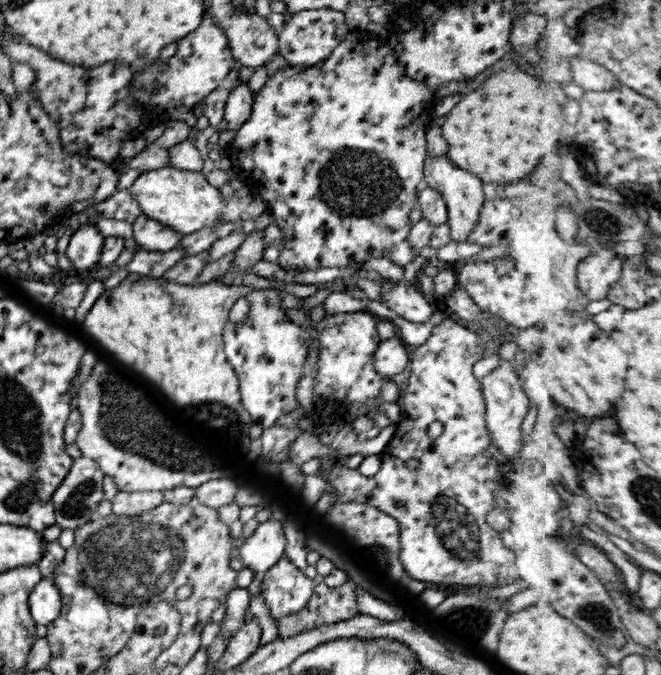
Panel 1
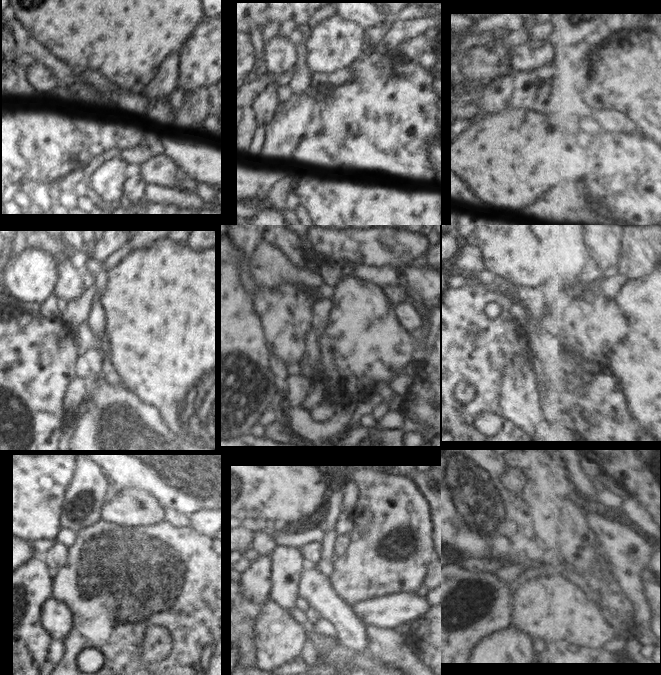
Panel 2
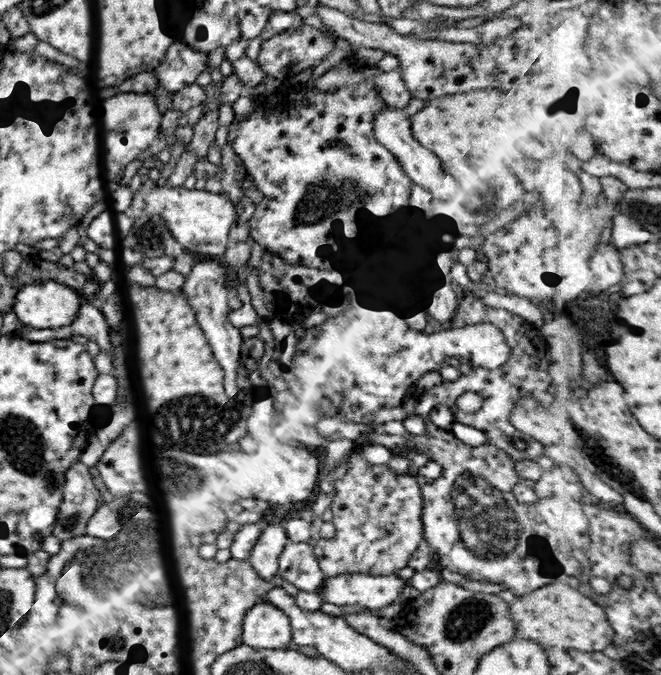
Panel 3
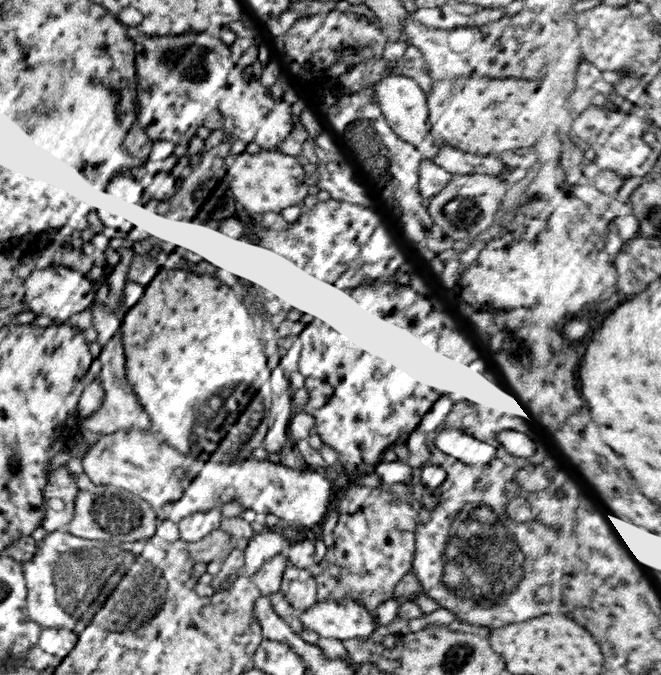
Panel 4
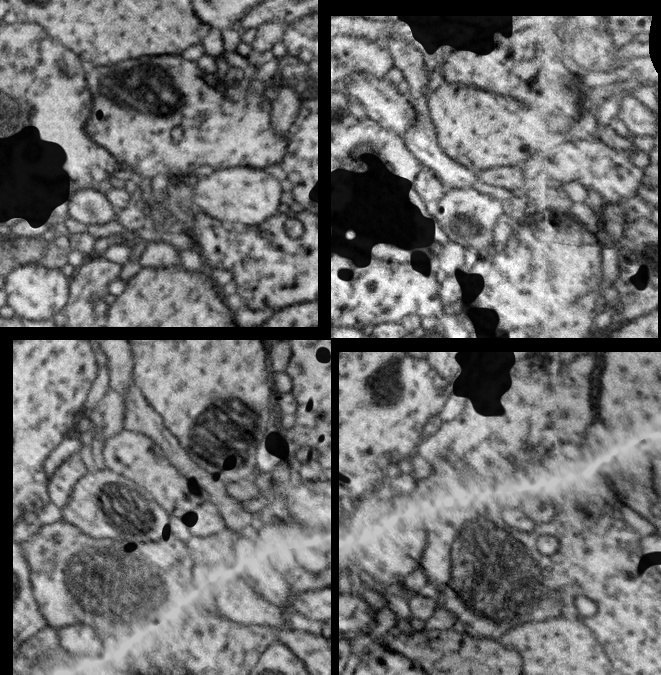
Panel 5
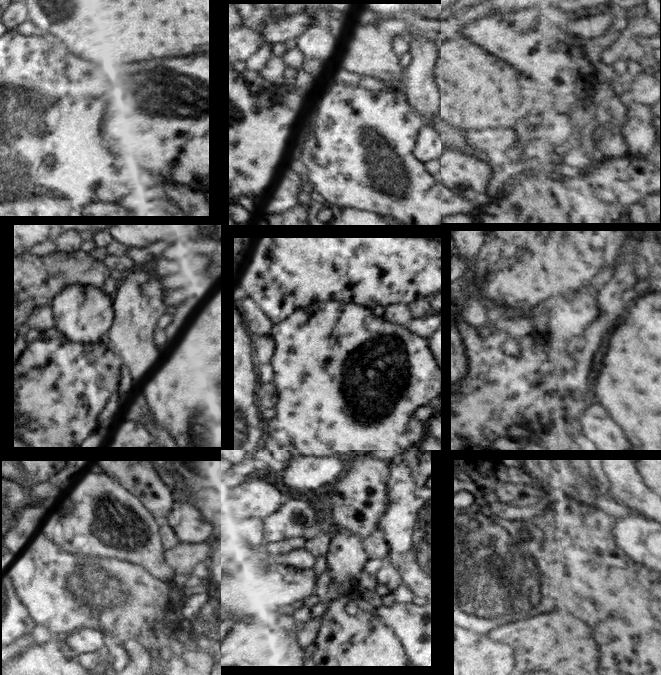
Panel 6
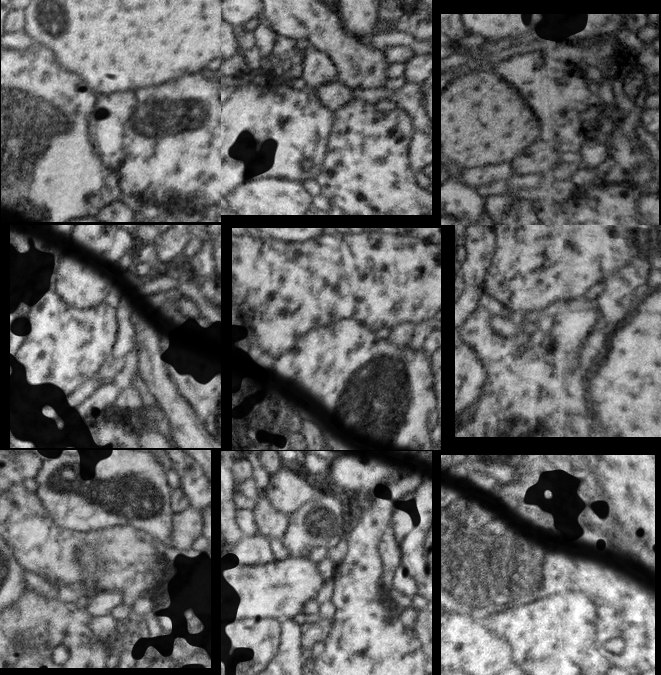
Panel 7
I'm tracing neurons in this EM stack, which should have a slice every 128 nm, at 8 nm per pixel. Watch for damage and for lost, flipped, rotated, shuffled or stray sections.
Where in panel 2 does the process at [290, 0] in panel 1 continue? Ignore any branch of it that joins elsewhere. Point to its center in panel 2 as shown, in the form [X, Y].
[360, 10]

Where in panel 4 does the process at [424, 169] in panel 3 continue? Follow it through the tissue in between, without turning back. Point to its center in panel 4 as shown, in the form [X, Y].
[404, 107]

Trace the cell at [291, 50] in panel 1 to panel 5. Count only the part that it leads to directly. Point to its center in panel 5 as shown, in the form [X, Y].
[310, 39]

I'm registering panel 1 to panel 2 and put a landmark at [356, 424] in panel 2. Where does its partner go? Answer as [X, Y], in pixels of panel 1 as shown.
[335, 471]

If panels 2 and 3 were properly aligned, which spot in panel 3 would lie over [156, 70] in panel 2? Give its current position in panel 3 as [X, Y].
[121, 80]

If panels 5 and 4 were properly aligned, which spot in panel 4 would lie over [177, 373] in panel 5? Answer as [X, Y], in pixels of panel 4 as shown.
[176, 369]

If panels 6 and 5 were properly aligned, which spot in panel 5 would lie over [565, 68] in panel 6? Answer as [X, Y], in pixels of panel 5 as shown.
[564, 100]

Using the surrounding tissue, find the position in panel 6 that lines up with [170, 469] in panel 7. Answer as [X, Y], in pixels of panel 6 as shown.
[159, 507]

